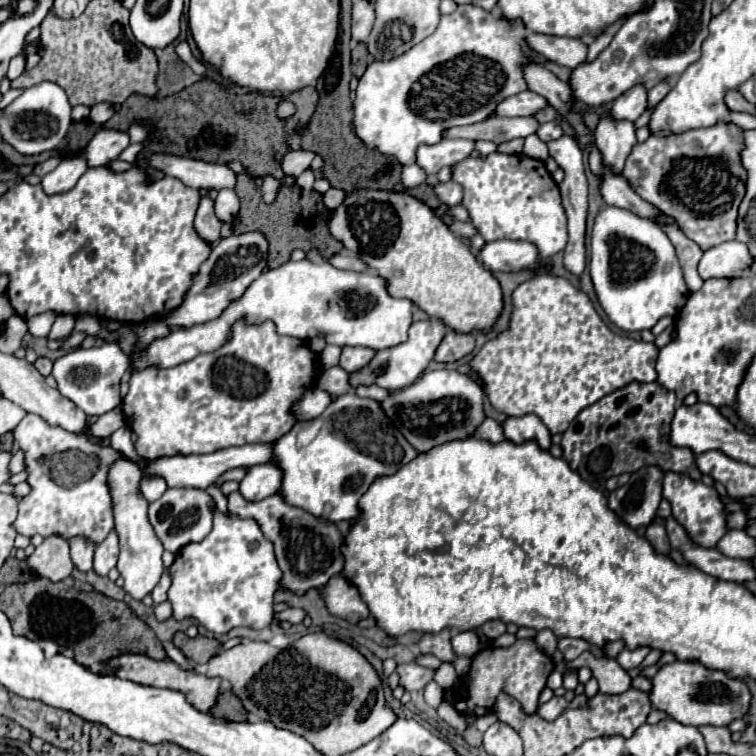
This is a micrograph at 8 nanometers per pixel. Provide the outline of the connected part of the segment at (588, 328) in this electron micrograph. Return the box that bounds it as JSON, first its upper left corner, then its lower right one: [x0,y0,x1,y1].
[471,274,659,434]

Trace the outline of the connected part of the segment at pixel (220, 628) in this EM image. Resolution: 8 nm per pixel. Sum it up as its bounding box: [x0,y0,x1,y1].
[167,512,281,634]

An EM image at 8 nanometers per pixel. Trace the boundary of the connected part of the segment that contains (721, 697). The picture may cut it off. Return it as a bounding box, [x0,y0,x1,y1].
[649,660,751,726]

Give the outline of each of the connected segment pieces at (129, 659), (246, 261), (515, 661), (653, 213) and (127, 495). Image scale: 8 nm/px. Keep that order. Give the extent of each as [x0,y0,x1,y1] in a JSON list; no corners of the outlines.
[[103,654,221,712],[163,232,269,328],[445,640,553,714],[589,146,675,226],[109,458,165,600]]

